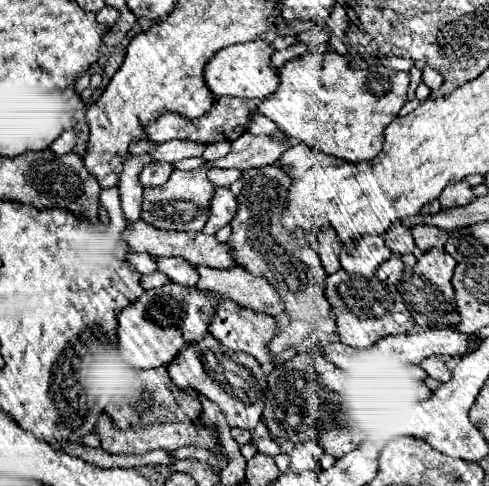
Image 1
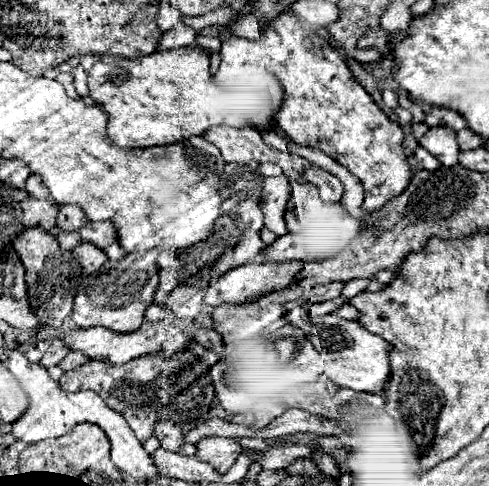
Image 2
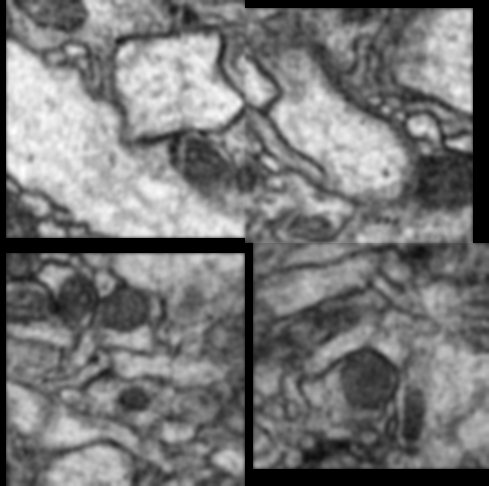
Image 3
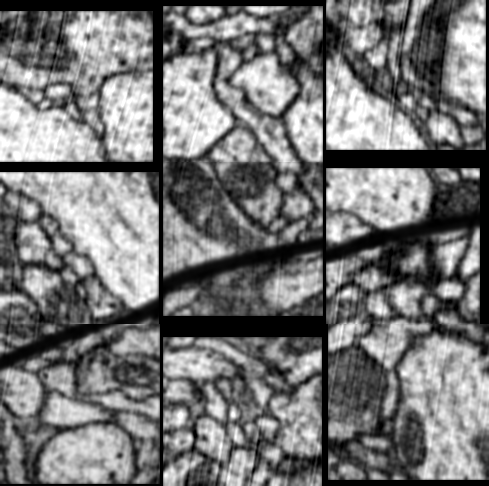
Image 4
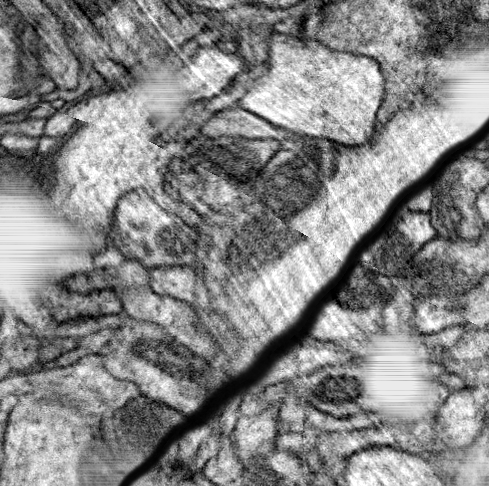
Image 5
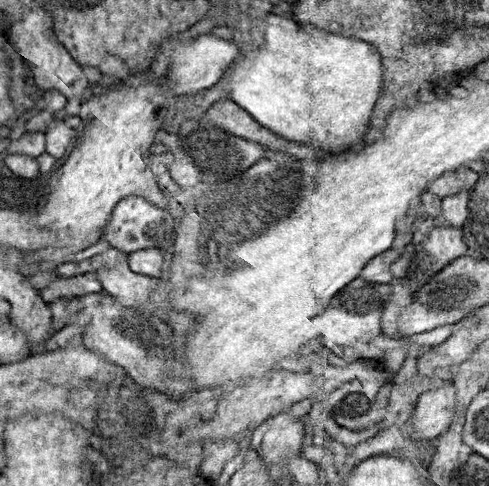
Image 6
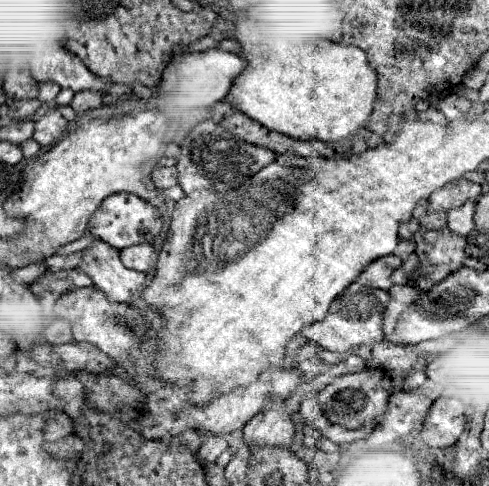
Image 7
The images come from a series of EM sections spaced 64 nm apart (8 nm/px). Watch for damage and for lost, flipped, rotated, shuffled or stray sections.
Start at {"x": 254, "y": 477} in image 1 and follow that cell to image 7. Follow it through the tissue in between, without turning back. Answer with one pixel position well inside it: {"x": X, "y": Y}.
{"x": 275, "y": 427}

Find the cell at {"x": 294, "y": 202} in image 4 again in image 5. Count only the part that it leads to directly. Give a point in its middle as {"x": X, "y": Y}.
{"x": 190, "y": 188}

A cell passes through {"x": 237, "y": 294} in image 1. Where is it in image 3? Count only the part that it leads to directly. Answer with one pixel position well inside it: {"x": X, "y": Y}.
{"x": 316, "y": 252}

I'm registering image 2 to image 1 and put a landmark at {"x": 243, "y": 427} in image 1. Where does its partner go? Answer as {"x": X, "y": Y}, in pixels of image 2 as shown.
{"x": 239, "y": 413}

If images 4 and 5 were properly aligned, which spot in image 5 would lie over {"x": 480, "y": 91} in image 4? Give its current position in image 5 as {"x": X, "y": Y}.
{"x": 0, "y": 86}

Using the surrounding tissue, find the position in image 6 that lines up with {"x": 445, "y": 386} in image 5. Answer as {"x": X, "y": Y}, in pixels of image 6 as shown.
{"x": 428, "y": 379}

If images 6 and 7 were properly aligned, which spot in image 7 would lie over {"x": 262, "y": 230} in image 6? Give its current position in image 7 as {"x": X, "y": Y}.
{"x": 267, "y": 231}

